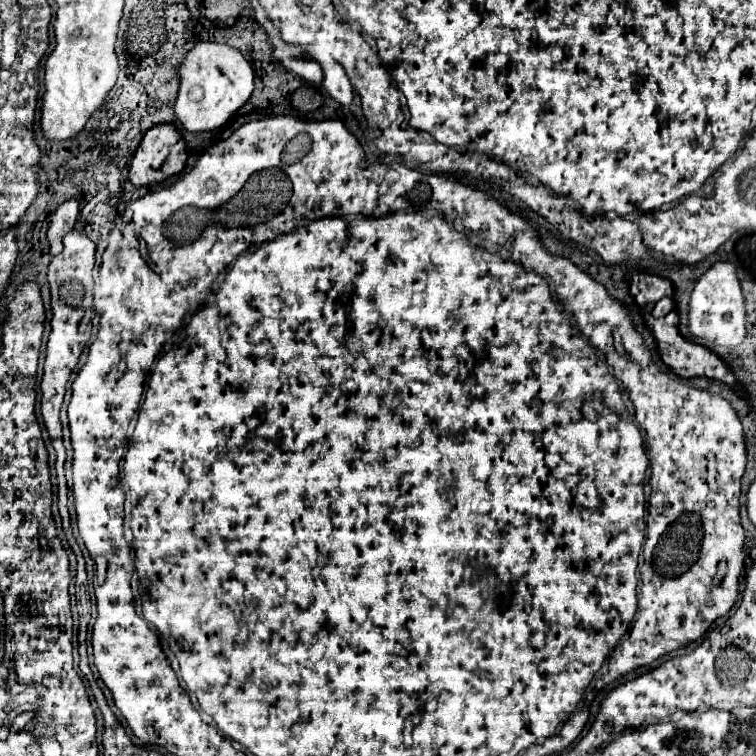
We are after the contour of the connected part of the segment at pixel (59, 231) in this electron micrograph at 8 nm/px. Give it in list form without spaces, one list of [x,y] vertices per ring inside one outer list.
[[[77,200],[63,202],[57,208],[57,212],[53,214],[51,226],[47,230],[47,240],[49,240],[49,246],[51,246],[51,254],[53,256],[57,256],[63,250],[61,238],[73,230],[73,226],[77,222],[77,216],[79,216],[79,204],[77,204]]]

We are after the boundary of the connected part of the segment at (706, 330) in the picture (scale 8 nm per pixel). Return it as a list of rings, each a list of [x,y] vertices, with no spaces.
[[[731,262],[713,264],[695,284],[689,302],[689,330],[693,336],[709,340],[719,346],[735,348],[747,336],[747,316],[745,316],[745,298],[737,278],[737,266]]]

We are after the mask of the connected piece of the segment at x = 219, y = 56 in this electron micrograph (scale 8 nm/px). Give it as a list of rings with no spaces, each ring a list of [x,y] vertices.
[[[199,42],[187,54],[179,68],[181,86],[175,100],[175,116],[189,132],[207,132],[221,128],[253,92],[253,68],[245,56],[227,44]]]

